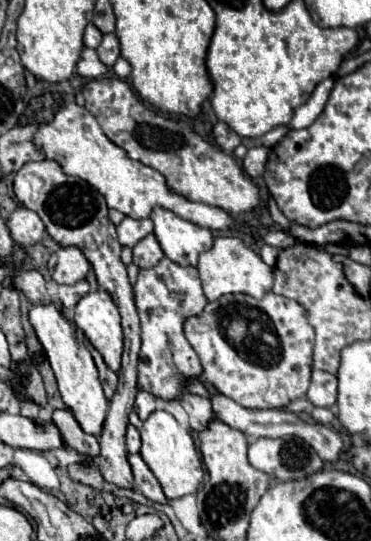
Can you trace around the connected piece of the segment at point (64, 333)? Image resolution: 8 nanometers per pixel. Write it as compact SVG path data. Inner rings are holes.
M57 303L31 305L29 323L33 325L33 329L37 333L37 339L41 341L41 345L45 349L45 355L47 355L51 367L53 367L63 403L71 409L73 417L79 421L81 429L85 433L91 433L91 435L99 437L101 429L103 429L103 421L107 417L109 401L103 395L99 375L97 375L97 367L93 363L93 357L91 357L89 349L85 347L83 339L79 339L75 335L75 327L63 317L61 307Z

